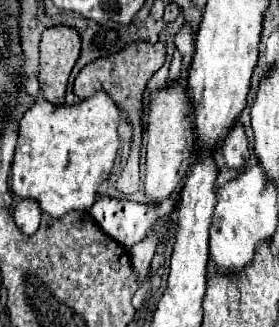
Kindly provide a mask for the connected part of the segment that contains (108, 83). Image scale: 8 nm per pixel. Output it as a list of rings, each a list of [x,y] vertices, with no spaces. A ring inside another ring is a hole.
[[[158,40],[154,44],[152,42],[134,42],[134,44],[128,44],[126,48],[122,48],[122,52],[116,52],[114,56],[98,58],[98,60],[90,62],[86,68],[82,68],[82,72],[74,80],[74,94],[78,98],[84,100],[84,98],[96,94],[98,90],[104,90],[126,112],[126,118],[134,126],[134,136],[132,136],[132,148],[130,148],[128,164],[126,164],[122,176],[116,182],[116,188],[120,192],[124,192],[124,194],[132,194],[132,192],[138,192],[142,188],[140,168],[138,168],[140,146],[142,146],[142,132],[144,132],[144,124],[142,124],[142,116],[144,116],[144,110],[142,110],[142,94],[144,94],[146,82],[152,78],[152,74],[164,62],[166,62],[166,44],[164,44],[164,40]]]

